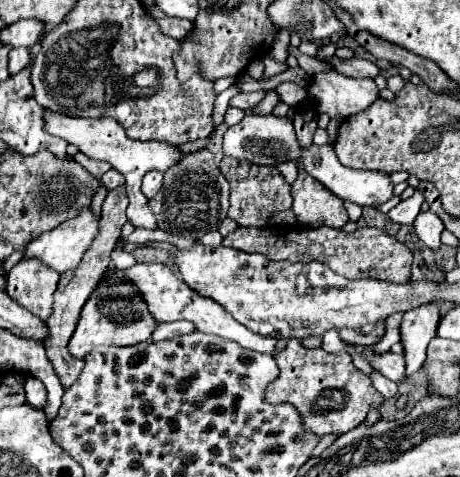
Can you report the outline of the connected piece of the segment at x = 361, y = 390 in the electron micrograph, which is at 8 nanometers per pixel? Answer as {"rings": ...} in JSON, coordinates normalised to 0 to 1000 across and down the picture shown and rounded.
{"rings":[[[628,713],[624,725],[598,742],[607,767],[607,792],[580,813],[580,843],[637,847],[659,876],[667,901],[689,914],[707,910],[750,910],[776,897],[807,847],[824,847],[833,830],[807,809],[807,797],[772,771],[759,742],[720,746],[698,730],[663,730],[650,713]]]}

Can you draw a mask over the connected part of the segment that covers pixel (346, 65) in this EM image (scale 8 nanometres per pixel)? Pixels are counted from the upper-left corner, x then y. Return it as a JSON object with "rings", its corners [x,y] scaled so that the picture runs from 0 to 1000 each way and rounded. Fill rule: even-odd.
{"rings":[[[724,117],[715,126],[715,134],[728,138],[728,151],[763,159],[763,164],[820,164],[828,155],[828,147],[789,122],[763,122],[763,126],[737,126],[733,117]]]}

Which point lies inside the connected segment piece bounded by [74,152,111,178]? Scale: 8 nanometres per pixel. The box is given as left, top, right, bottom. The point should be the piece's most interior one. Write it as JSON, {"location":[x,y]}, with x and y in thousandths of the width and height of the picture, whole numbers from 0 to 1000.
{"location":[209,352]}

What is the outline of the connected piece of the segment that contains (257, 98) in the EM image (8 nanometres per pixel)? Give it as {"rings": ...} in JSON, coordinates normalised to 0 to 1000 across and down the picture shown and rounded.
{"rings":[[[546,193],[546,197],[515,197],[511,205],[502,205],[502,222],[515,222],[515,226],[524,226],[524,231],[546,231],[554,218],[563,218],[567,210],[572,210],[572,201],[576,201],[576,193]]]}

